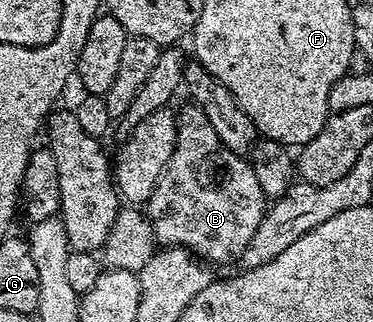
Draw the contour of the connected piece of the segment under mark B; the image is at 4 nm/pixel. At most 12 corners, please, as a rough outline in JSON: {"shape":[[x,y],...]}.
{"shape":[[194,103],[146,202],[161,246],[239,262],[266,212]]}

